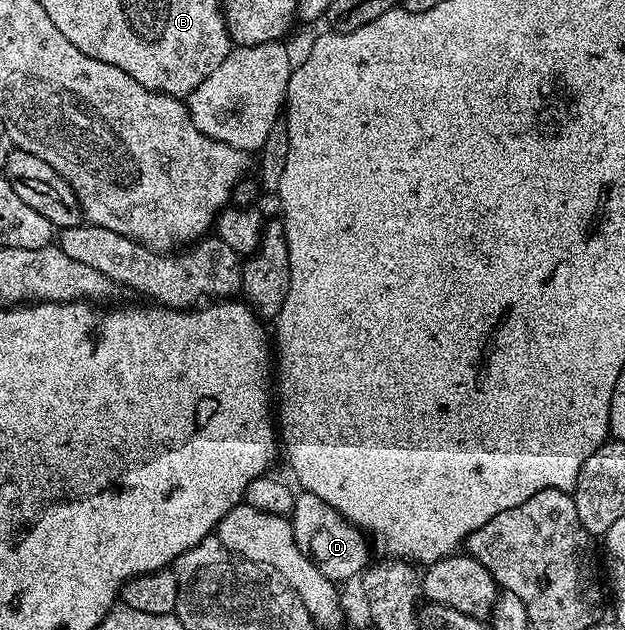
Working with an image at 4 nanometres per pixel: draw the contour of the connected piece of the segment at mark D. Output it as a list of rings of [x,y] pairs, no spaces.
[[[298,492],[293,498],[291,520],[295,543],[309,554],[309,558],[317,564],[319,571],[323,571],[323,575],[327,575],[327,579],[342,583],[341,581],[349,581],[353,576],[365,573],[371,561],[371,545],[366,534],[349,522],[342,513],[335,511],[335,507],[323,503],[319,495]]]

